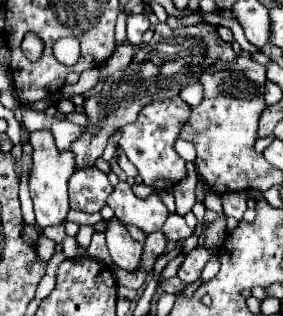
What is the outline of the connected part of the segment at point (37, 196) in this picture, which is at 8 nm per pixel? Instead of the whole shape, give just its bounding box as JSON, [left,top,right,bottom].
[30,131,74,229]

